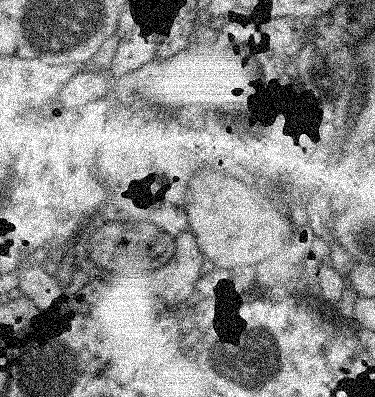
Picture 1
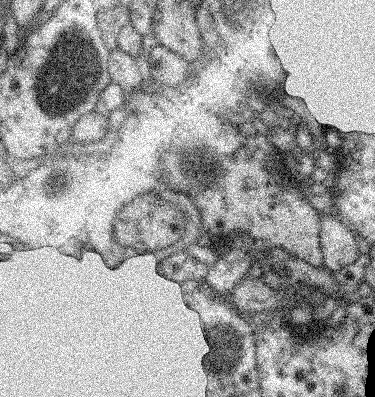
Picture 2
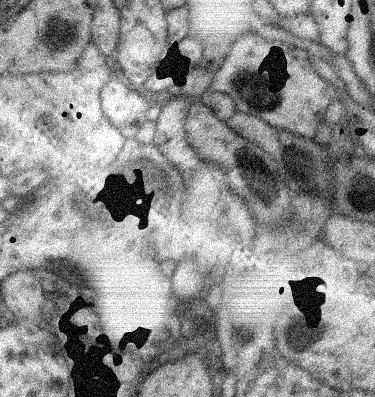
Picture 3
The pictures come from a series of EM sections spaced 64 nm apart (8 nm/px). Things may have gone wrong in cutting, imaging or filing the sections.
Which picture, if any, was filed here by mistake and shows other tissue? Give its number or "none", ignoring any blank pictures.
none

